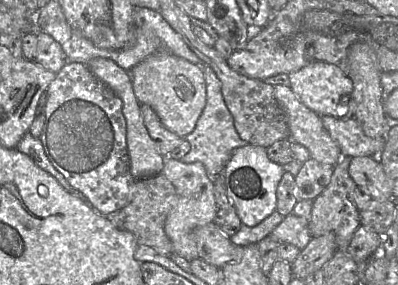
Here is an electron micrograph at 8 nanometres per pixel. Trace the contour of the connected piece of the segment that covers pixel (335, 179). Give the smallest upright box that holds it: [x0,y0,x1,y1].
[308,156,360,251]

